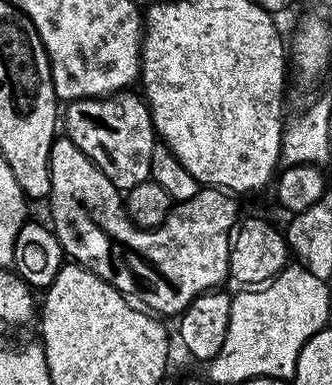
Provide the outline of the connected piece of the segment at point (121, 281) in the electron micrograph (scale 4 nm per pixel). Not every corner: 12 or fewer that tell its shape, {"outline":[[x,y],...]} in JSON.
{"outline":[[55,139],[63,253],[177,318],[227,283],[237,199],[199,187],[158,228],[76,142]]}

